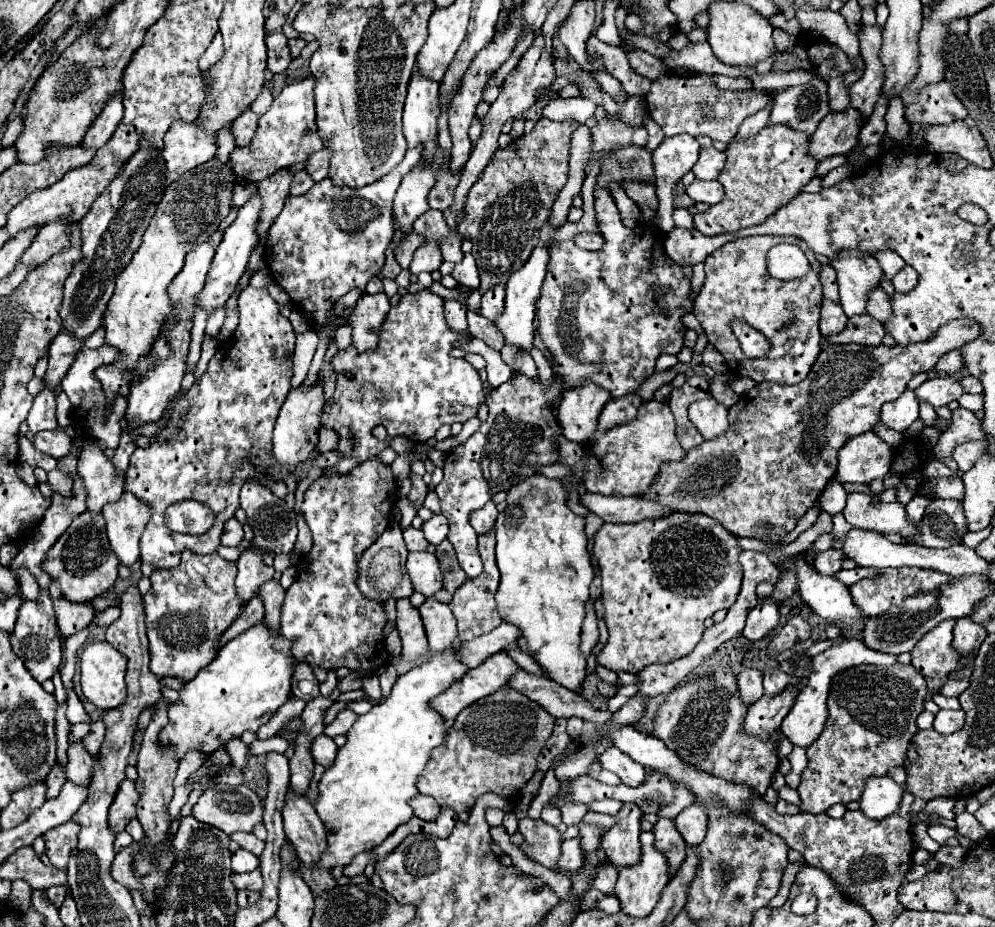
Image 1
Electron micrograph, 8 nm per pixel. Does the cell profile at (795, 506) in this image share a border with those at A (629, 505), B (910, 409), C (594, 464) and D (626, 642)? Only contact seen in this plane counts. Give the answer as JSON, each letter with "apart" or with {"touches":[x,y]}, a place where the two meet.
{"A":{"touches":[656,502]},"B":{"touches":[890,401]},"C":{"touches":[659,468]},"D":{"touches":[709,517]}}

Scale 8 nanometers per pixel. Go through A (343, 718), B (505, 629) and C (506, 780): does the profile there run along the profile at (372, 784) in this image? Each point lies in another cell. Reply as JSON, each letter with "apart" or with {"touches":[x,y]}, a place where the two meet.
{"A":{"touches":[352,725]},"B":{"touches":[458,659]},"C":{"touches":[429,756]}}

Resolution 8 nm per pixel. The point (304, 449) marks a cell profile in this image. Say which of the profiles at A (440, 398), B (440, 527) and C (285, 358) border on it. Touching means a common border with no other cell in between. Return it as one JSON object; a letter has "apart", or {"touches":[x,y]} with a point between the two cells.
{"A":{"touches":[321,415]},"B":"apart","C":{"touches":[272,431]}}

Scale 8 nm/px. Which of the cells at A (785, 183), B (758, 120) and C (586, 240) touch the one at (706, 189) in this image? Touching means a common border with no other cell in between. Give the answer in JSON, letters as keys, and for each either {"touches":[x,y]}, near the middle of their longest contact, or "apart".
{"A":{"touches":[722,193]},"B":"apart","C":"apart"}

